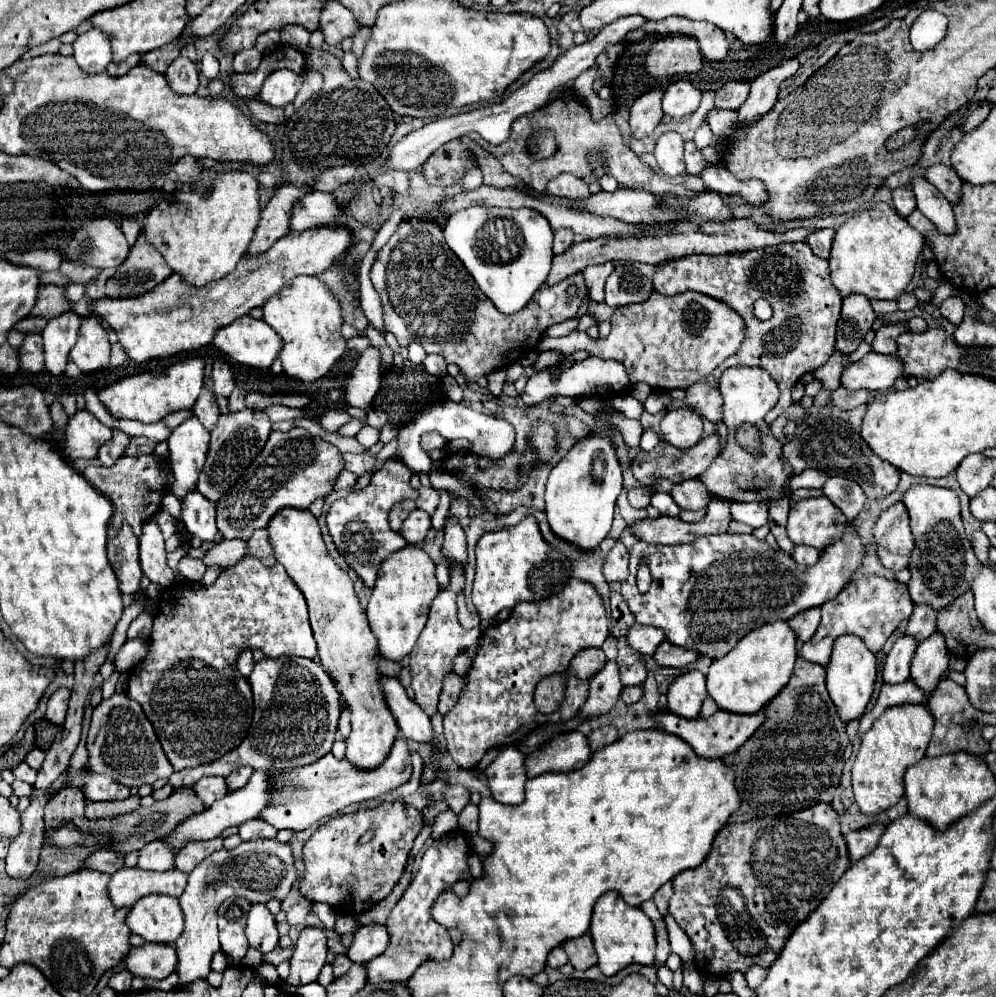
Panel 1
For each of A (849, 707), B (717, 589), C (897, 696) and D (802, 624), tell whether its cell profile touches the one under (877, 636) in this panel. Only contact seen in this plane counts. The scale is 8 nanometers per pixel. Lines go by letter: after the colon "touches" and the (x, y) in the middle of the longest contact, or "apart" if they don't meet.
A: touches (856, 637)
B: touches (839, 591)
C: apart
D: touches (816, 628)

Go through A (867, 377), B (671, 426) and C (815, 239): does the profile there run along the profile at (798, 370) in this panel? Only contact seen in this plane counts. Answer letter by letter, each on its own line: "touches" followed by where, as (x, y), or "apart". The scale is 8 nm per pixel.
A: apart
B: touches (696, 411)
C: touches (814, 253)

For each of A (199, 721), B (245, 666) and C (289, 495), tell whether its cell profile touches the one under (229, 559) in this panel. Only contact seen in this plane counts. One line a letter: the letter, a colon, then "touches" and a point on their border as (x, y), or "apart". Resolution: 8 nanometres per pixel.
A: touches (236, 562)
B: apart
C: touches (236, 538)

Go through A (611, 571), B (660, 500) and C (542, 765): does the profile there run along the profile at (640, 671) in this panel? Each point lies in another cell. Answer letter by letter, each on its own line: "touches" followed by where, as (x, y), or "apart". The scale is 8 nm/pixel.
A: apart
B: apart
C: apart

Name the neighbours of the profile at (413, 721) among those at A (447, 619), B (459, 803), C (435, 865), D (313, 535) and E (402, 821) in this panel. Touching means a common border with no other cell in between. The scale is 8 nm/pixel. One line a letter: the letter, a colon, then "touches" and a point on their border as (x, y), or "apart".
A: touches (421, 707)
B: apart
C: apart
D: touches (387, 704)
E: apart

